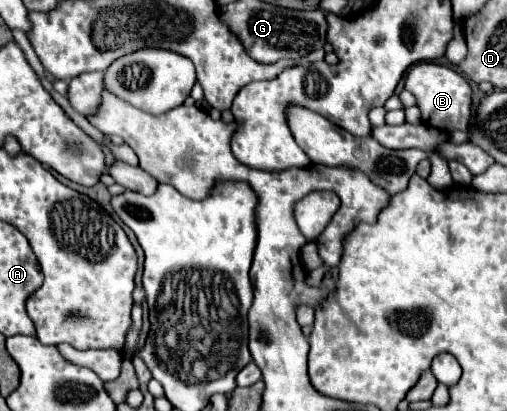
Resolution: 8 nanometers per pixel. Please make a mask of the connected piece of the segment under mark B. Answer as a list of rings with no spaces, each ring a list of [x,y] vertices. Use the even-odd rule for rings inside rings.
[[[421,61],[407,72],[405,88],[417,98],[417,106],[419,106],[423,122],[427,126],[433,126],[441,132],[467,130],[471,116],[473,116],[473,108],[471,108],[473,90],[461,74],[432,61]]]

